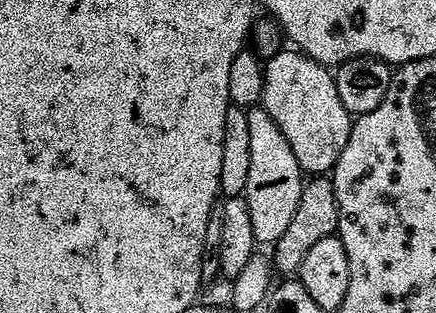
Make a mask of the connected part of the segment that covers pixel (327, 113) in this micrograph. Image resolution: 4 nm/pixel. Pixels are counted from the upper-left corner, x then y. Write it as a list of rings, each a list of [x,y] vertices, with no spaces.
[[[295,49],[277,51],[263,68],[263,109],[274,117],[278,129],[282,129],[286,141],[290,141],[290,149],[294,149],[294,157],[298,157],[305,176],[324,177],[335,171],[342,149],[346,149],[346,141],[350,141],[354,122],[354,116],[342,105],[342,97],[338,97],[335,74]]]

